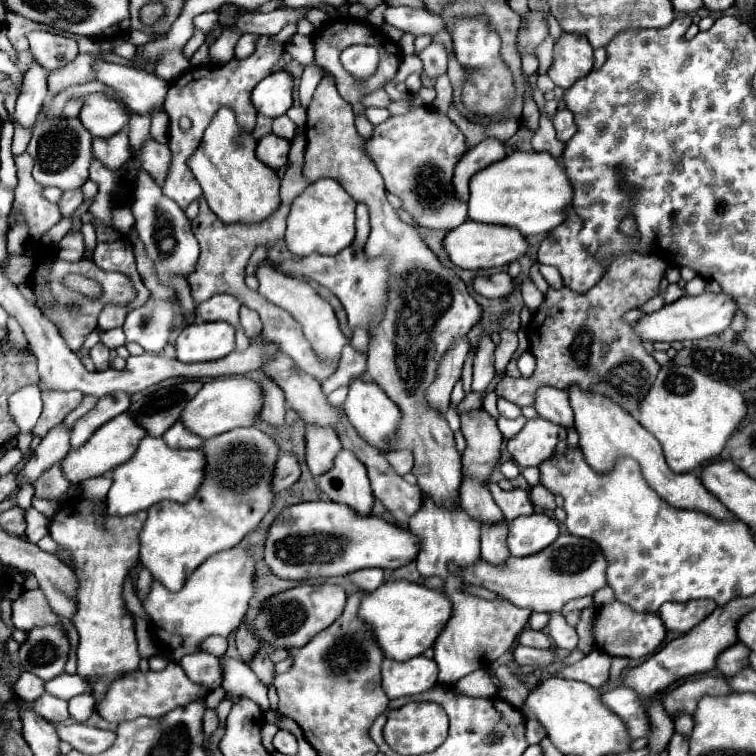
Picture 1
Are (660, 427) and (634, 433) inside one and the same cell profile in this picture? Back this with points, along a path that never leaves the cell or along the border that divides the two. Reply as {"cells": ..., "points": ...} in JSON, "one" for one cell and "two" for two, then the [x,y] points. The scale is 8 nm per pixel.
{"cells":"two","points":[[637,419],[661,443],[667,465],[671,468],[671,471],[680,474],[697,472]]}

